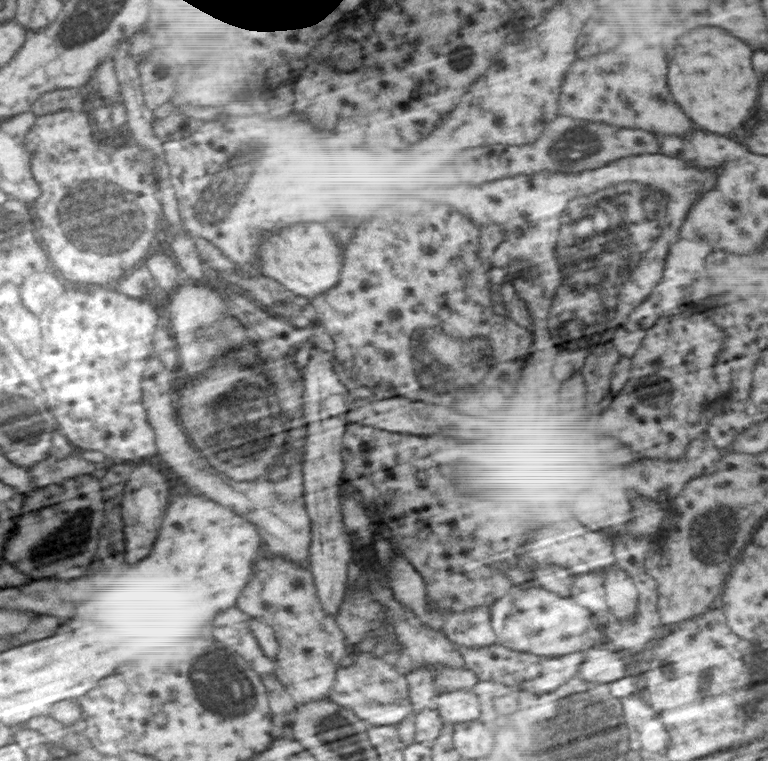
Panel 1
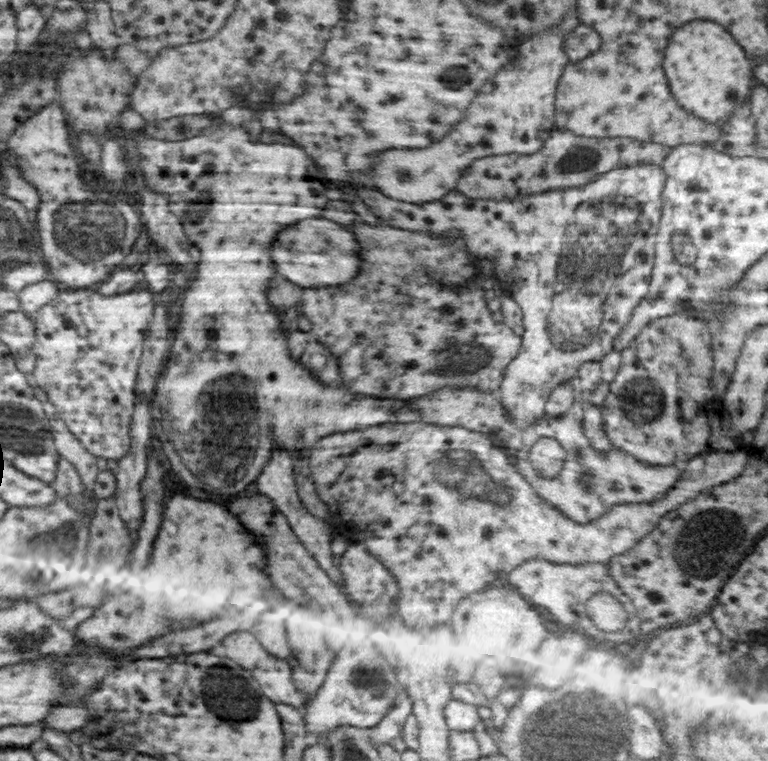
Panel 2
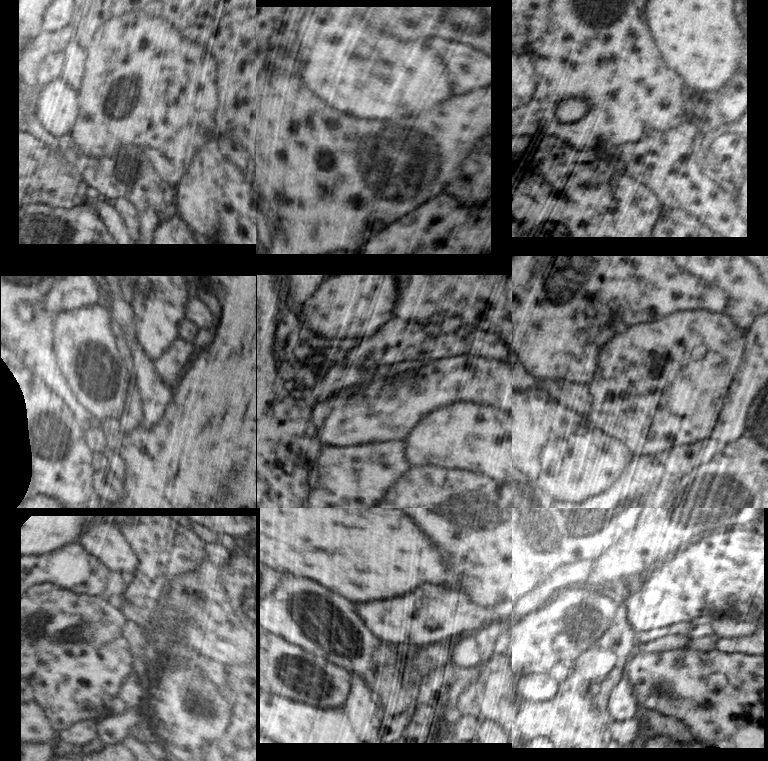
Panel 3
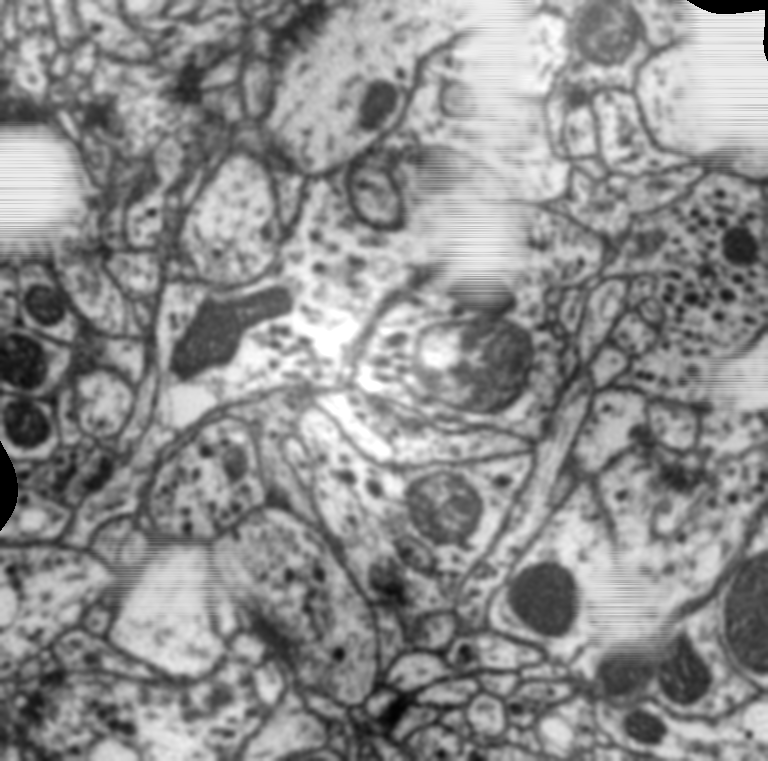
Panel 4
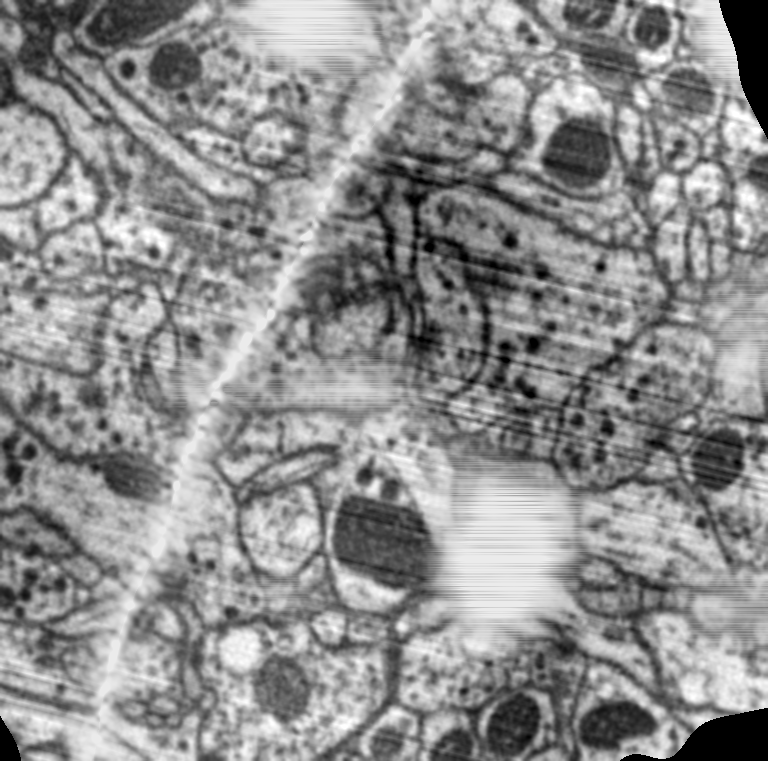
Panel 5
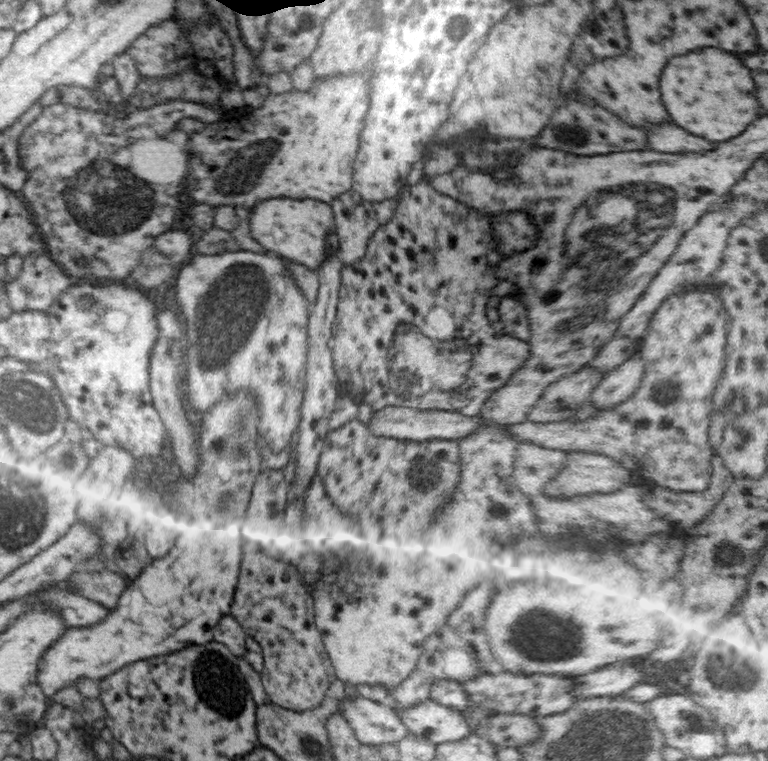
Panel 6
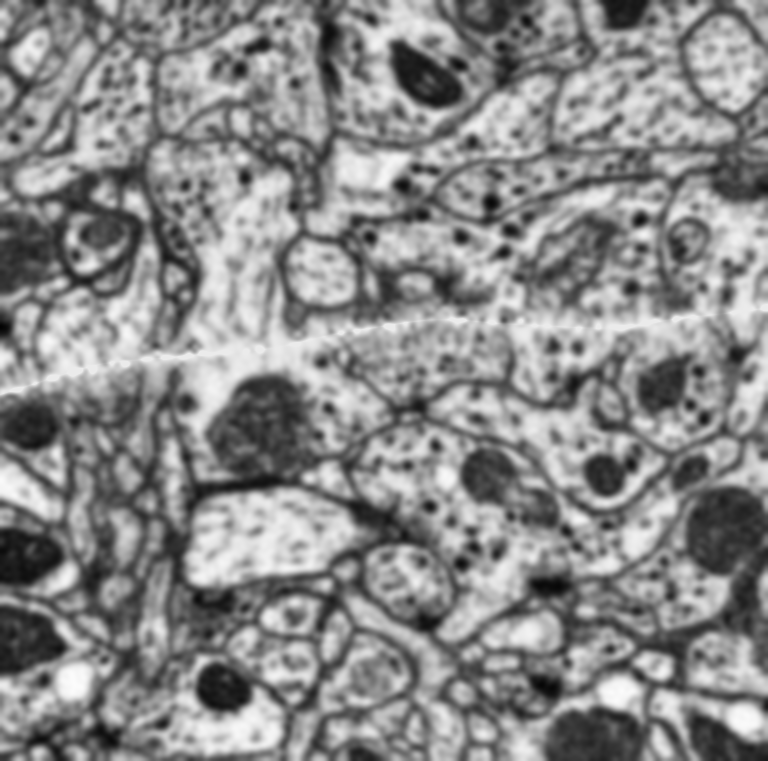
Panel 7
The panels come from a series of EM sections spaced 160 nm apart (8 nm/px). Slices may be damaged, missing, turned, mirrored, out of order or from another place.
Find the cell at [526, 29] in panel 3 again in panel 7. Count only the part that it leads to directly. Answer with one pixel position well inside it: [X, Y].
[518, 6]

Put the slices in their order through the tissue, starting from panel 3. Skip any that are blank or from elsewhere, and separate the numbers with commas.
3, 7, 2, 1, 6, 5, 4

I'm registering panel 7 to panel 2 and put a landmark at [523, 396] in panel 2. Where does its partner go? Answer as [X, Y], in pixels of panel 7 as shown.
[530, 396]

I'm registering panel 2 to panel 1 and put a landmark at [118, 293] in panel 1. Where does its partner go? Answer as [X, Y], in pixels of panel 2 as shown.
[107, 298]

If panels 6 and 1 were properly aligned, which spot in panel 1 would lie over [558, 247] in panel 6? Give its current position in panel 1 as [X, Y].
[561, 241]

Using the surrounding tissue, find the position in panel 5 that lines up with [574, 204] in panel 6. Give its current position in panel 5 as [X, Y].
[161, 249]

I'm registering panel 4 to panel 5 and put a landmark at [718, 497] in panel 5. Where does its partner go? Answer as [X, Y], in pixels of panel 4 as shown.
[183, 684]

